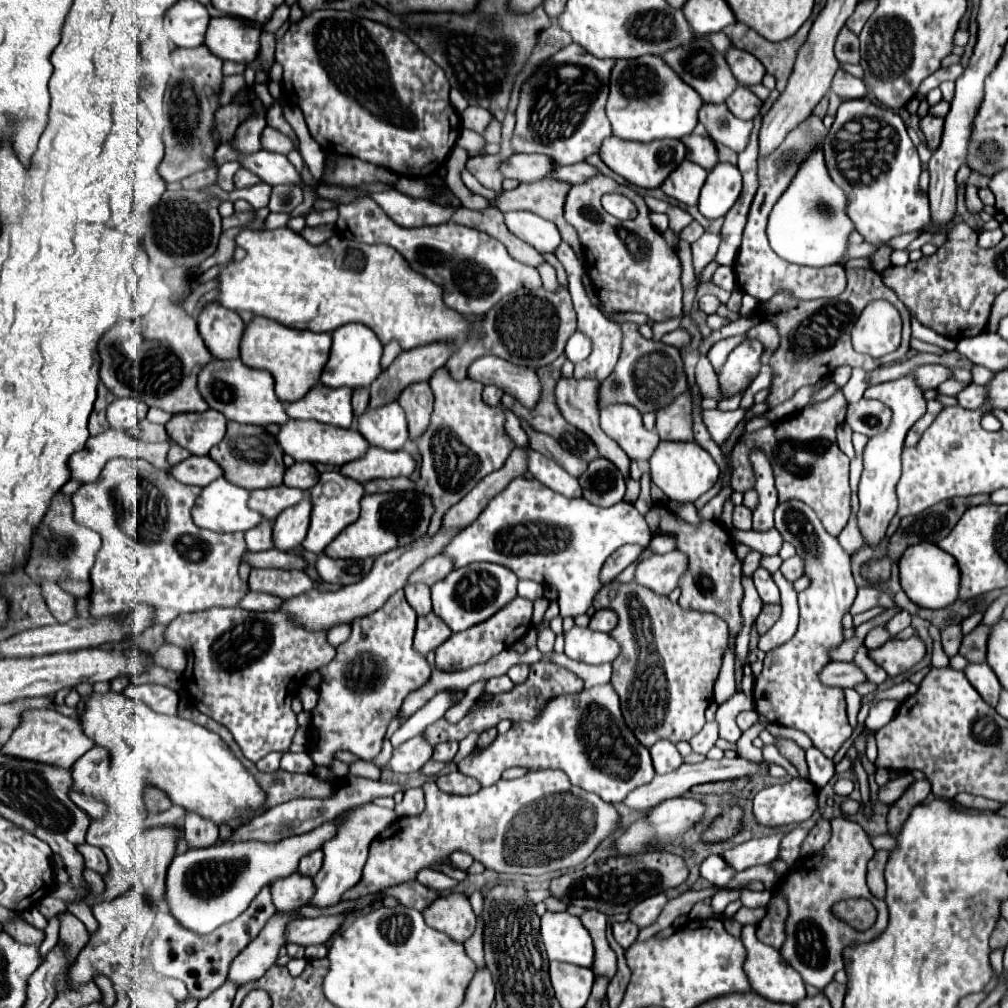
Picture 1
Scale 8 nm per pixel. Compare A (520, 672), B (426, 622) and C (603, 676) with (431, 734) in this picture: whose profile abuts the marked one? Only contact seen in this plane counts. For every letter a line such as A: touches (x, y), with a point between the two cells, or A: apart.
A: touches (526, 677)
B: apart
C: touches (570, 670)

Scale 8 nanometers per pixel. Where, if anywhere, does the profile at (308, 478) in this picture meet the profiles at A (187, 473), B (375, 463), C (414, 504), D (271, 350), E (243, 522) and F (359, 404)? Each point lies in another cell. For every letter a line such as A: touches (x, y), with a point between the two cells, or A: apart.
A: apart
B: apart
C: apart
D: apart
E: apart
F: apart

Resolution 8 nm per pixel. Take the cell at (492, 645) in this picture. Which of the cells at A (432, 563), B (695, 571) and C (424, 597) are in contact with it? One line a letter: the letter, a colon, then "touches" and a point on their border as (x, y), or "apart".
A: apart
B: apart
C: apart

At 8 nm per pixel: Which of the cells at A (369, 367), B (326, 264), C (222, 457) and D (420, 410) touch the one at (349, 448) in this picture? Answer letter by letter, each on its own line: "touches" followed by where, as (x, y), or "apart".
A: apart
B: apart
C: touches (279, 444)
D: apart

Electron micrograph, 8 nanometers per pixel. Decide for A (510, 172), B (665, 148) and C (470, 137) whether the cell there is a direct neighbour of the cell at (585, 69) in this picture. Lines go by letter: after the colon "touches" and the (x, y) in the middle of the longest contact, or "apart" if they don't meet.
A: touches (539, 153)
B: touches (602, 143)
C: apart

